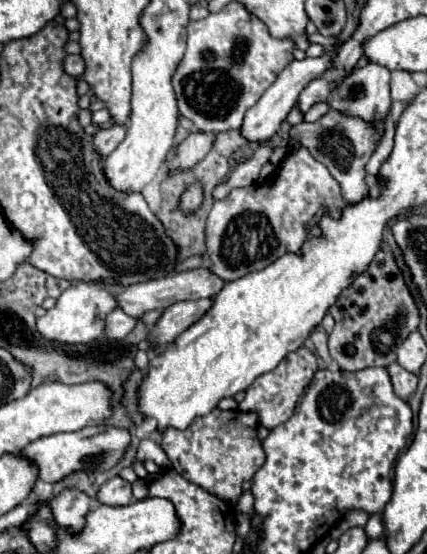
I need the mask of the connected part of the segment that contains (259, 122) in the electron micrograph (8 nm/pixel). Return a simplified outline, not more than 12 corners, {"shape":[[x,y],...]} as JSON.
{"shape":[[337,46],[293,60],[247,110],[241,136],[269,142]]}

